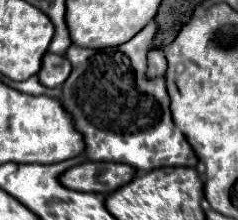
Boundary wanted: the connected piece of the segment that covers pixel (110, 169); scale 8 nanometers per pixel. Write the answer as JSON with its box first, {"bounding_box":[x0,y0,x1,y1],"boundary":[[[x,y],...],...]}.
{"bounding_box":[59,162,135,194],"boundary":[[[83,162],[65,170],[59,176],[59,182],[65,188],[77,192],[95,192],[95,194],[109,194],[119,186],[127,184],[135,176],[135,170],[125,164],[115,162]]]}

